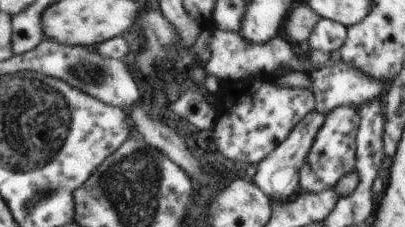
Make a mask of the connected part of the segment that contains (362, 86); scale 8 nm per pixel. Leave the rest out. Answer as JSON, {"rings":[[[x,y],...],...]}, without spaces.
{"rings":[[[343,61],[310,69],[312,91],[317,98],[316,112],[330,114],[342,106],[364,106],[380,92],[382,84],[372,82],[354,64]]]}

